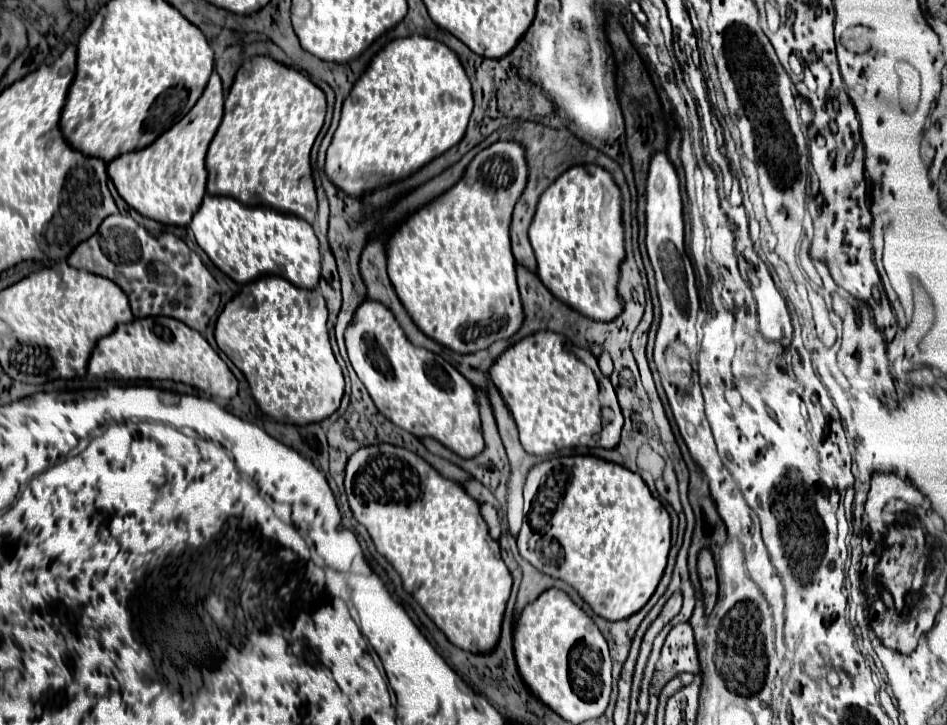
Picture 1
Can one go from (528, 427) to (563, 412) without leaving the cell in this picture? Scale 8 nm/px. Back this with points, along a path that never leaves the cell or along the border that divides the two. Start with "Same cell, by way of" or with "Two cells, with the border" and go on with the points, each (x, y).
Same cell, by way of (535, 406)

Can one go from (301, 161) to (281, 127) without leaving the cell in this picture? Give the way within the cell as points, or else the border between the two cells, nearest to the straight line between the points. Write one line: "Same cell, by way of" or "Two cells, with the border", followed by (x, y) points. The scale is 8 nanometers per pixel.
Same cell, by way of (302, 145)

